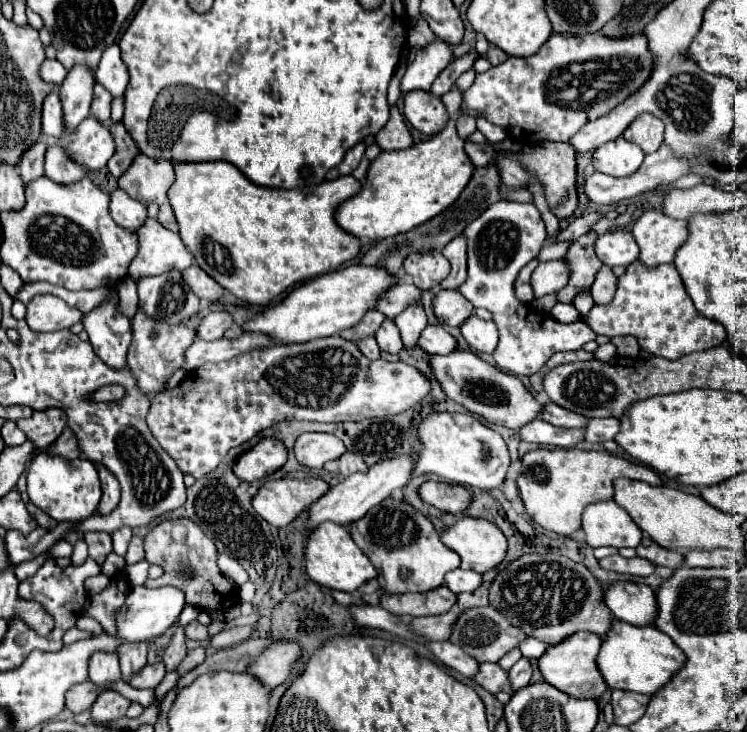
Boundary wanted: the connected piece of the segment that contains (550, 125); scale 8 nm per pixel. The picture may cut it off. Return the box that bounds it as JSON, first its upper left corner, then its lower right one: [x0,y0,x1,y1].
[463,34,653,142]

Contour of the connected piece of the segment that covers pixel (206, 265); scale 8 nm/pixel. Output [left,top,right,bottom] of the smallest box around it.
[167,160,361,306]

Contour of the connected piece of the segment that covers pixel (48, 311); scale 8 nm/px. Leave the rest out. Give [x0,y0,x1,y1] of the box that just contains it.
[25,294,83,332]

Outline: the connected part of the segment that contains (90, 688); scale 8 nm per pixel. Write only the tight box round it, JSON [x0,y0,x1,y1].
[65,680,99,714]

